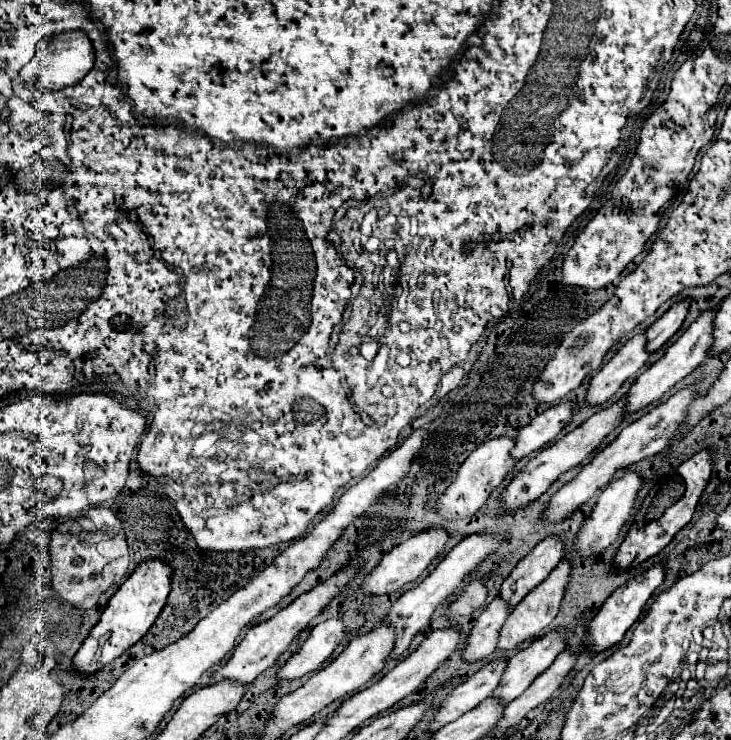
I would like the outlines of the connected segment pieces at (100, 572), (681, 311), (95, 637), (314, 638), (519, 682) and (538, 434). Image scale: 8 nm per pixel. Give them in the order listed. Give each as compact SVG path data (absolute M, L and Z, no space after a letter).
M91 507L77 519L67 519L51 535L51 585L77 609L91 609L99 597L127 573L129 555L125 531L117 515L107 507Z
M689 299L683 301L683 303L673 305L661 319L657 319L657 321L647 329L647 345L645 345L645 347L649 347L649 353L659 351L659 349L679 331L679 327L681 327L683 321L685 321L687 309L689 309Z
M149 559L141 561L129 579L119 587L119 591L109 599L105 611L101 613L99 623L91 629L89 637L81 645L81 649L75 655L75 667L77 671L89 675L101 669L103 665L111 663L113 659L121 657L133 643L137 643L153 625L157 615L167 603L167 595L171 591L171 577L173 569L161 561L161 559Z
M327 619L313 627L303 647L277 669L277 681L295 681L319 669L343 639L343 621Z
M549 631L543 639L537 639L527 649L515 653L507 661L505 675L501 677L497 691L493 691L493 697L501 699L501 703L511 703L515 697L519 697L531 685L531 681L541 671L545 671L555 661L555 657L563 649L565 649L563 633Z
M561 401L555 407L549 407L541 415L537 415L527 427L519 431L515 437L513 459L523 459L525 455L541 449L545 443L551 443L559 431L571 421L577 405L569 401Z

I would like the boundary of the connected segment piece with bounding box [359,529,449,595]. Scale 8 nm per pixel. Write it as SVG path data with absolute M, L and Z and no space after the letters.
M429 529L429 531L409 537L401 545L393 547L387 555L383 555L379 565L361 581L359 589L363 591L363 595L387 595L387 593L399 591L401 587L415 581L425 571L425 567L443 551L447 539L449 539L449 535L443 529Z

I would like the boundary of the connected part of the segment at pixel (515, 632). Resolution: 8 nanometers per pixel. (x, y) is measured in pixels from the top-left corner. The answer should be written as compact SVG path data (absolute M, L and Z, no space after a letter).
M561 561L555 571L551 571L551 575L539 583L529 595L523 597L523 601L511 611L509 619L503 623L501 631L499 631L499 643L497 643L497 649L503 649L503 651L511 651L515 647L519 647L521 643L525 641L533 641L545 627L549 627L549 623L555 619L555 615L559 613L559 603L563 599L563 591L567 587L567 581L569 581L569 571L571 571L571 565L567 561Z

